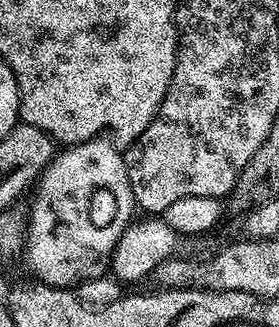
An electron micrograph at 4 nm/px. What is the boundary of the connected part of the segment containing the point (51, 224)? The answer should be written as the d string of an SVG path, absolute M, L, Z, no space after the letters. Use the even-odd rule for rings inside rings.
M106 136L89 138L86 142L63 149L55 153L38 179L33 194L30 222L28 218L24 226L24 259L34 269L33 277L48 285L74 288L77 282L96 277L102 269L105 271L114 253L114 245L136 214L123 151ZM97 202L102 202L102 214L94 214Z

